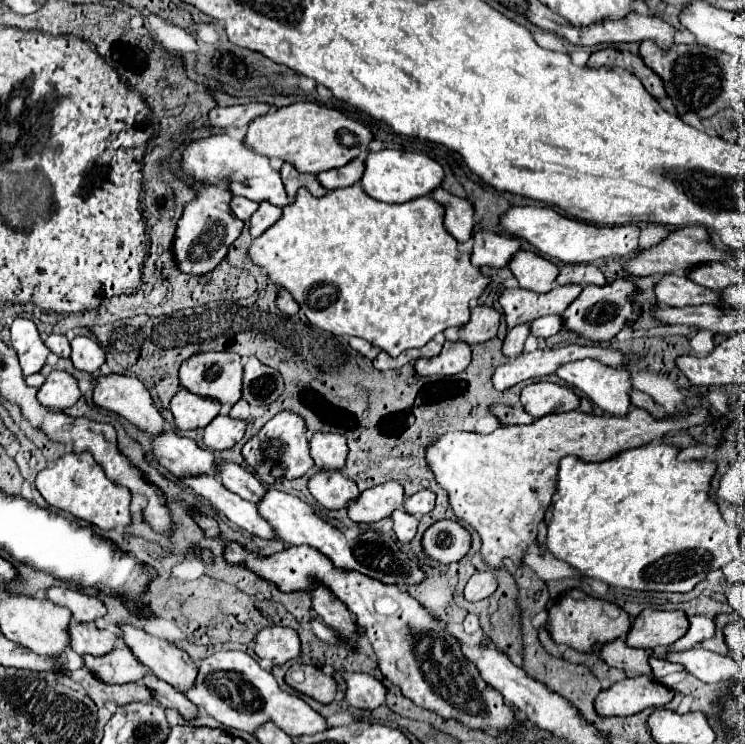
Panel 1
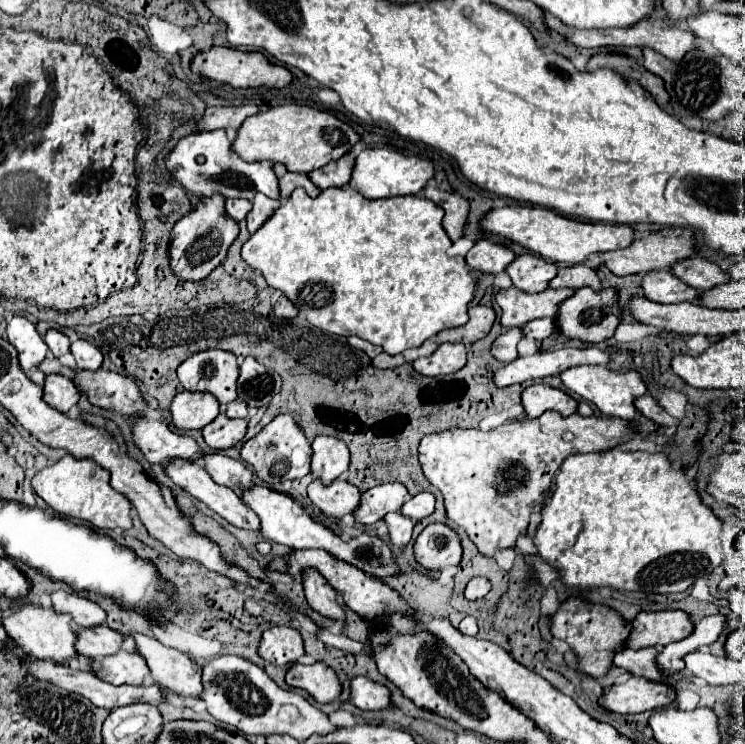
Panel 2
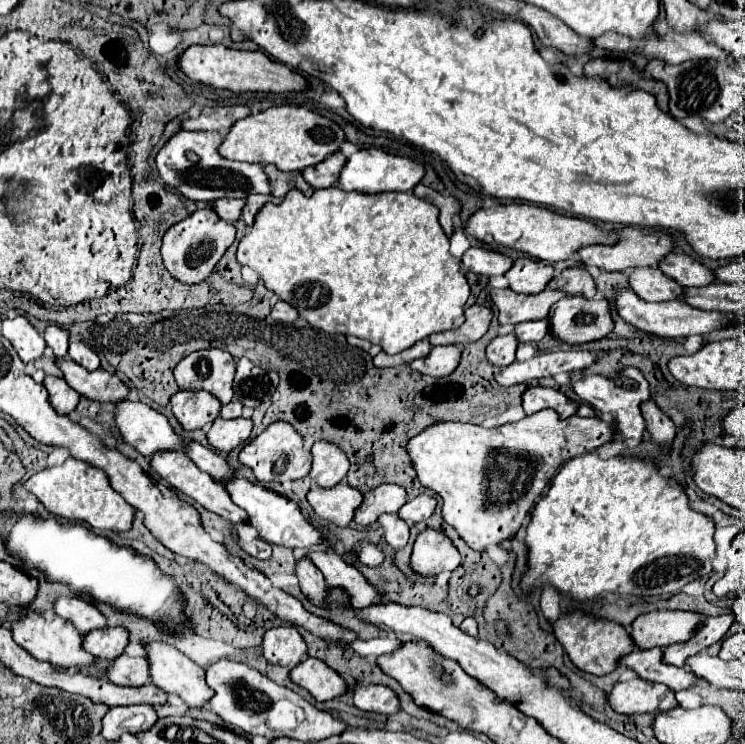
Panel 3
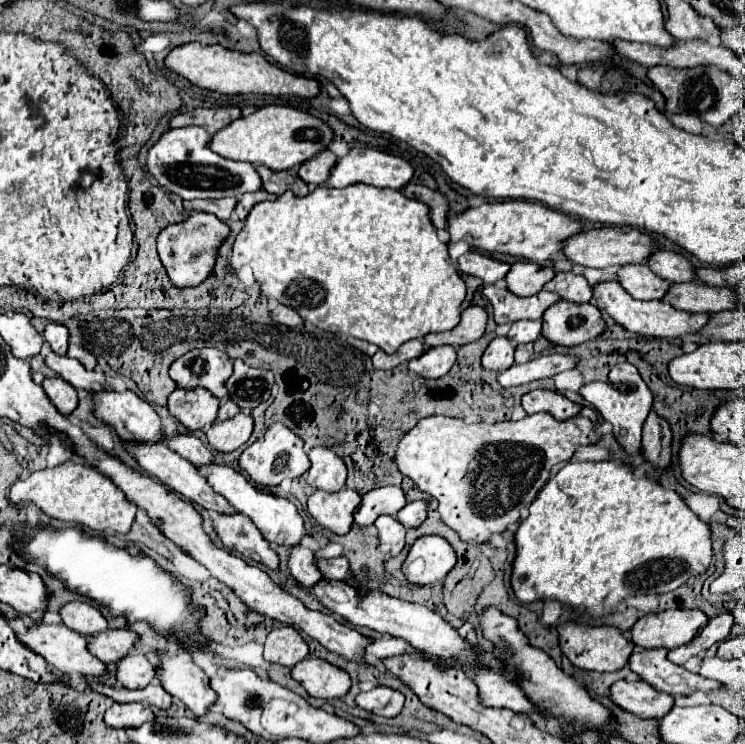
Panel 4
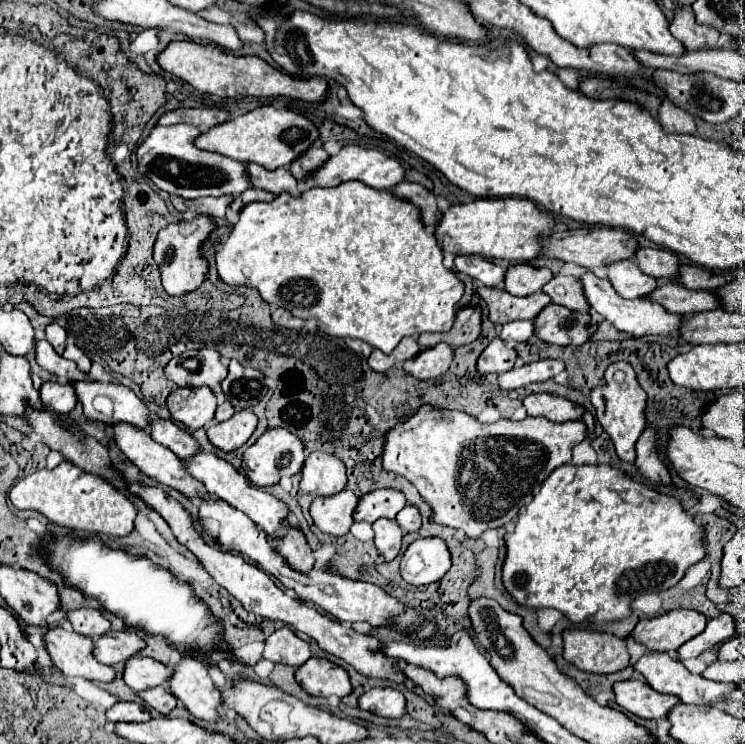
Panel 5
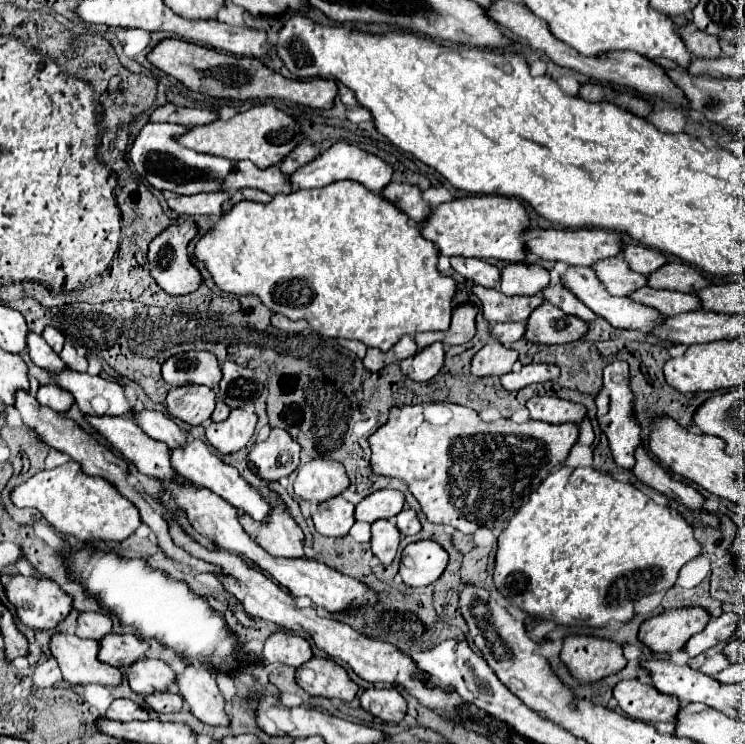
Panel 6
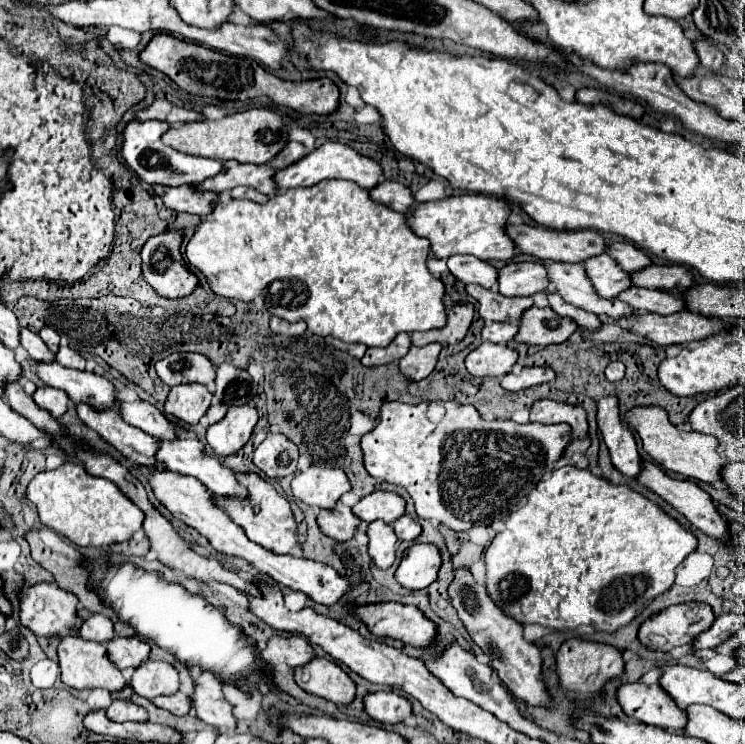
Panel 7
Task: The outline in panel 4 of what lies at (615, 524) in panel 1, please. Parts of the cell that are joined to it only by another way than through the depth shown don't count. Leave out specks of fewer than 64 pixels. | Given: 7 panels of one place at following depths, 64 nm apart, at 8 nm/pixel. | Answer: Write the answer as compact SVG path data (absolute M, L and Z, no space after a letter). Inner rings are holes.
M612 460L606 462L568 462L564 468L558 470L554 478L548 480L548 484L540 490L538 498L530 504L530 516L520 522L516 530L516 548L518 556L514 562L514 572L512 572L512 588L518 596L520 602L534 602L538 598L548 598L548 600L558 600L566 606L584 606L588 614L592 616L604 616L610 612L616 612L618 602L624 600L626 596L638 596L638 594L666 594L676 590L678 586L686 584L688 578L694 578L698 574L704 574L710 568L712 560L712 540L710 540L710 524L700 520L682 500L678 492L666 490L660 482L652 478L636 478L634 468L628 464L614 464Z

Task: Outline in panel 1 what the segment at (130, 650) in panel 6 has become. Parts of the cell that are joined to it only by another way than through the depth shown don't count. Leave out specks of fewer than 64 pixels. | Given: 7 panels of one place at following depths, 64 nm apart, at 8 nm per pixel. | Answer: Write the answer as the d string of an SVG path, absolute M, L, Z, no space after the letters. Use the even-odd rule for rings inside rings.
M72 622L68 626L68 634L70 634L70 648L76 650L80 656L86 654L102 656L108 654L116 644L116 636L112 632L98 630L94 624Z

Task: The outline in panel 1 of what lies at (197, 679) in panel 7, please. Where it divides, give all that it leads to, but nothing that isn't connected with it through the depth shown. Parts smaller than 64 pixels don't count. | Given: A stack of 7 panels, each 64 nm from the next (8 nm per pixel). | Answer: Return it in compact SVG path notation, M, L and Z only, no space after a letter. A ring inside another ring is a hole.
M120 624L118 628L122 630L122 640L132 650L132 654L158 678L172 684L180 692L194 686L198 666L182 648L168 640L146 634L144 630L130 624Z

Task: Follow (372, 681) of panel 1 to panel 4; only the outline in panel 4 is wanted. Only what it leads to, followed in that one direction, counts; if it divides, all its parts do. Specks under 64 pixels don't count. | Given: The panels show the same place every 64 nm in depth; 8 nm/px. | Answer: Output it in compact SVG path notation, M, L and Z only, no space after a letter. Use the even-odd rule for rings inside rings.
M376 686L368 692L360 692L356 696L356 704L364 708L366 712L378 714L378 716L398 716L404 708L404 696L398 690L386 688L386 686Z

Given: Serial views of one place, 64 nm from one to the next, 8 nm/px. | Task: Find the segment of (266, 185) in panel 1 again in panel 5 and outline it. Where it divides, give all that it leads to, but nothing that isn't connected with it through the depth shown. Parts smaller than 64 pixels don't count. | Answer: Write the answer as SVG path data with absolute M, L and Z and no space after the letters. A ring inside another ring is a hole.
M190 124L156 126L150 138L146 138L138 146L138 170L146 174L160 190L166 190L172 196L182 196L186 200L202 196L234 196L242 194L242 190L252 188L246 164L226 156L218 156L214 152L204 152L194 146L194 138L198 138L198 132L200 128Z

